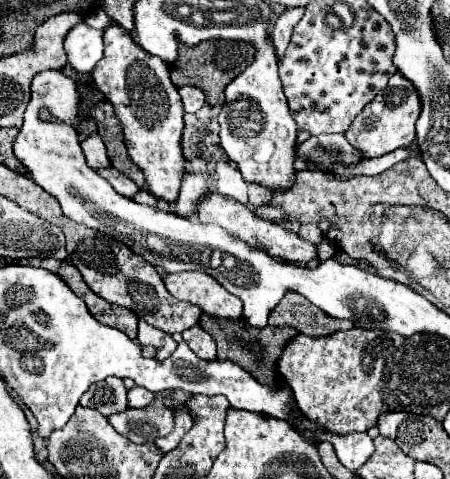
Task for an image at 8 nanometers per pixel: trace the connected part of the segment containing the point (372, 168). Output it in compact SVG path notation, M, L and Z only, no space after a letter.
M399 148L387 156L379 156L379 158L369 158L369 160L363 160L361 164L355 164L355 166L349 166L349 168L343 168L343 166L337 166L333 168L333 172L341 178L349 178L349 176L357 176L357 174L365 174L365 176L375 176L379 172L385 172L387 168L391 168L393 164L401 162L401 160L407 160L407 158L415 158L415 156L421 156L419 150L415 148Z

